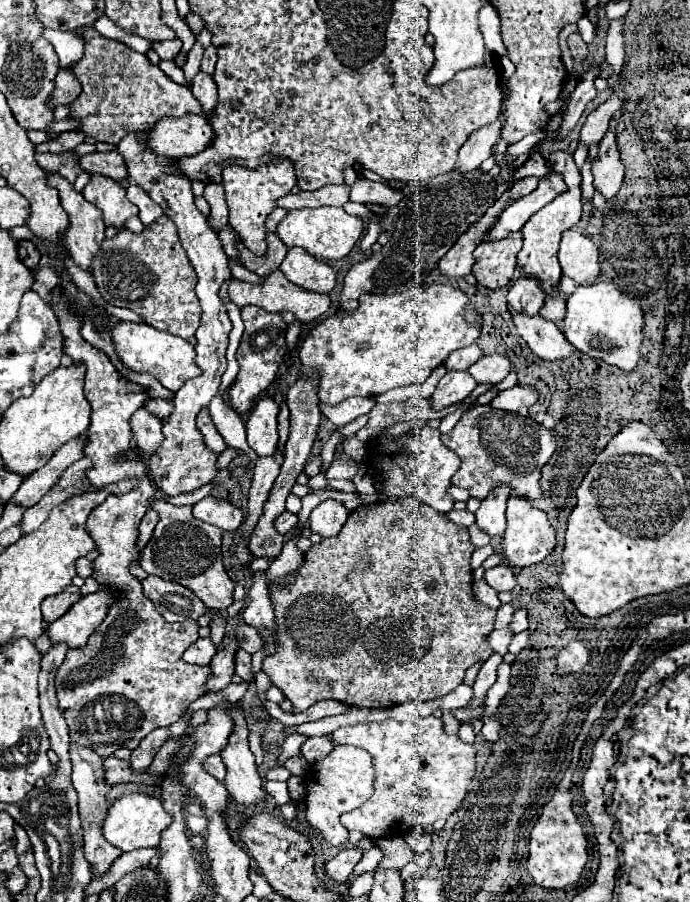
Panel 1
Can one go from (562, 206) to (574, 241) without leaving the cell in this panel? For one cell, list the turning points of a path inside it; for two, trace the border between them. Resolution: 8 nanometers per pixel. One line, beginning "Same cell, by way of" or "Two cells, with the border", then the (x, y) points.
Two cells, with the border (562, 275), (560, 263), (557, 257), (561, 237), (566, 230), (576, 228)

